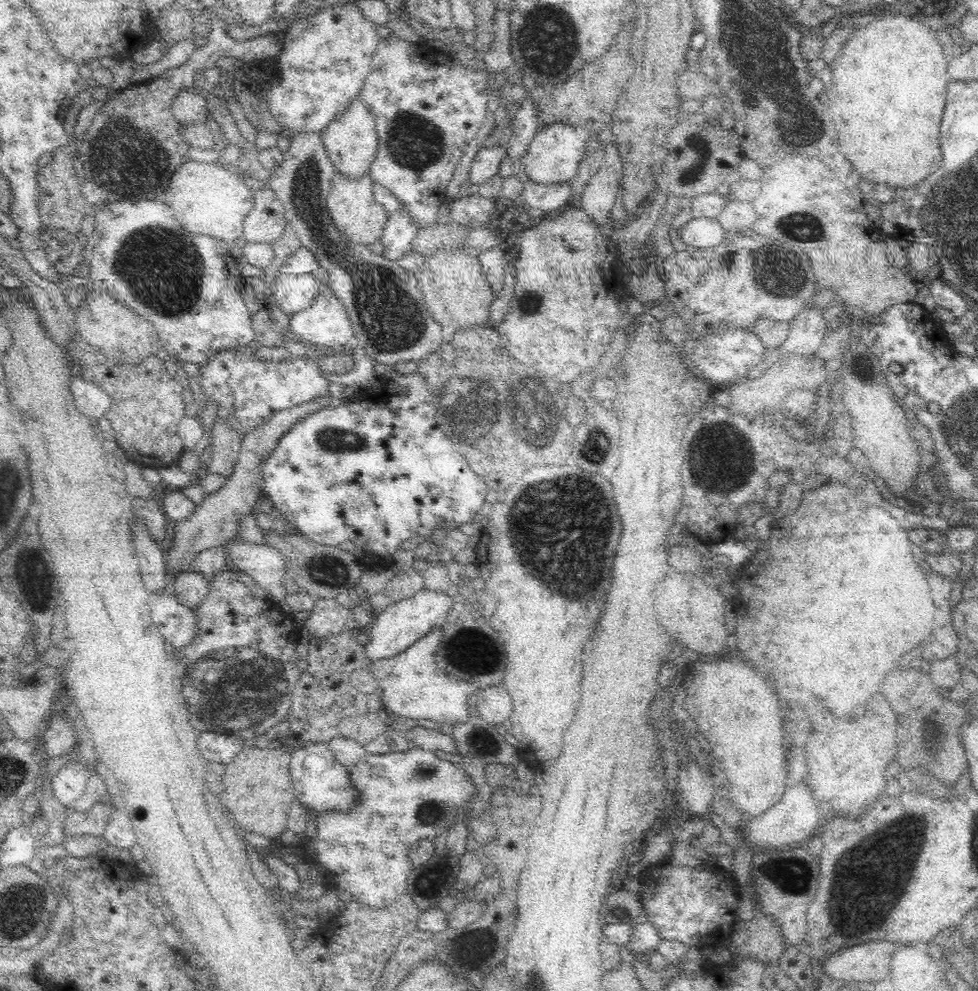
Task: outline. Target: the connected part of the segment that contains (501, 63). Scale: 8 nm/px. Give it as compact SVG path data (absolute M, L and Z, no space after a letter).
M495 8L494 25L490 44L485 49L483 60L486 69L502 72L515 65L511 46L511 13L506 13L503 8Z

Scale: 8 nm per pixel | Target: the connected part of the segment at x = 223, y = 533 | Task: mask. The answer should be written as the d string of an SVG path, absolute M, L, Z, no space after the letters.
M331 394L321 397L316 401L306 402L286 411L274 413L269 419L254 428L252 432L241 438L241 449L234 472L231 474L228 482L219 488L216 493L211 493L204 498L200 506L195 506L193 513L183 521L175 525L174 540L164 554L164 565L166 572L171 570L176 576L178 573L189 569L193 563L197 563L197 554L208 550L209 548L226 545L238 535L238 522L242 516L253 514L253 507L256 501L263 496L263 478L261 466L262 463L272 454L272 451L282 440L282 436L298 422L303 416L320 412L330 404Z

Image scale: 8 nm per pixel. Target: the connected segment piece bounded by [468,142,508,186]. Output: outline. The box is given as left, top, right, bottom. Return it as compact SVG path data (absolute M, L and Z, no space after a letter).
M504 142L504 148L486 148L482 147L474 156L472 166L468 172L469 182L474 185L490 180L494 175L499 174L501 162L507 155L508 145Z

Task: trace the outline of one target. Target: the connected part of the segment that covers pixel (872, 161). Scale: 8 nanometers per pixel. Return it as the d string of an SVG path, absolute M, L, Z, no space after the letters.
M884 9L884 17L875 17L866 26L857 27L840 54L832 62L832 86L828 88L832 122L840 136L840 146L844 156L853 168L862 174L864 180L880 184L892 184L902 188L912 188L924 180L934 166L940 162L940 122L946 106L946 92L951 77L947 71L947 61L951 52L948 46L936 39L936 32L918 22L918 16L902 14Z

